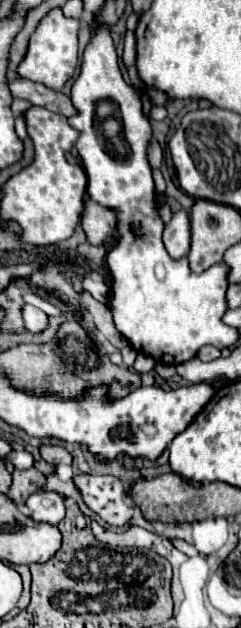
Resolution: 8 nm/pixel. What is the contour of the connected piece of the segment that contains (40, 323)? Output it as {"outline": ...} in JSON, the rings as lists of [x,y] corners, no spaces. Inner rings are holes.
{"outline":[[[32,305],[24,307],[24,325],[28,331],[32,331],[32,333],[42,331],[46,327],[46,321],[48,321],[48,317],[40,309],[36,309]]]}

